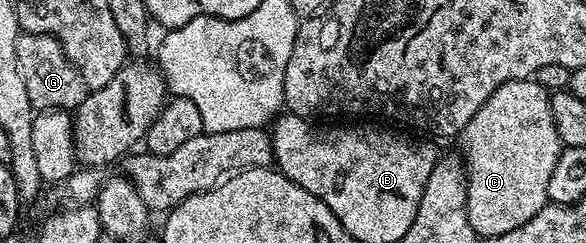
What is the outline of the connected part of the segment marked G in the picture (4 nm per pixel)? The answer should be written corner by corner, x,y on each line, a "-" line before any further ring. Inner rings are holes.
22,31
16,41
16,61
20,61
20,73
24,73
28,85
28,101
32,101
35,112
64,111
70,113
86,100
88,88
84,77
80,77
76,65
68,61
56,37
48,33

